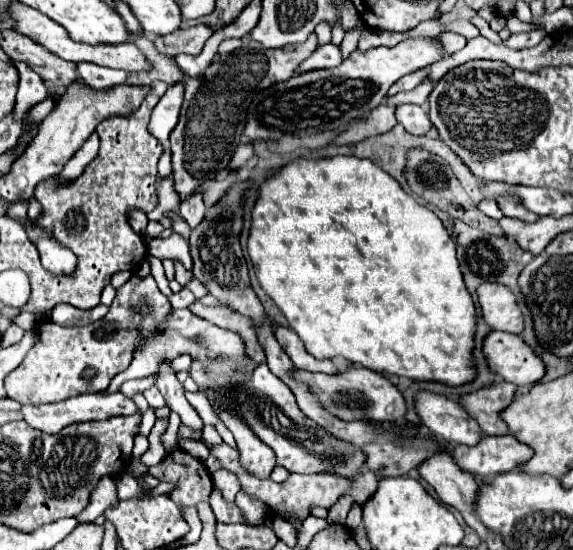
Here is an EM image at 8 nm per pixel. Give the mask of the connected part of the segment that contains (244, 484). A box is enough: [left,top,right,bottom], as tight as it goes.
[211,444,353,522]

